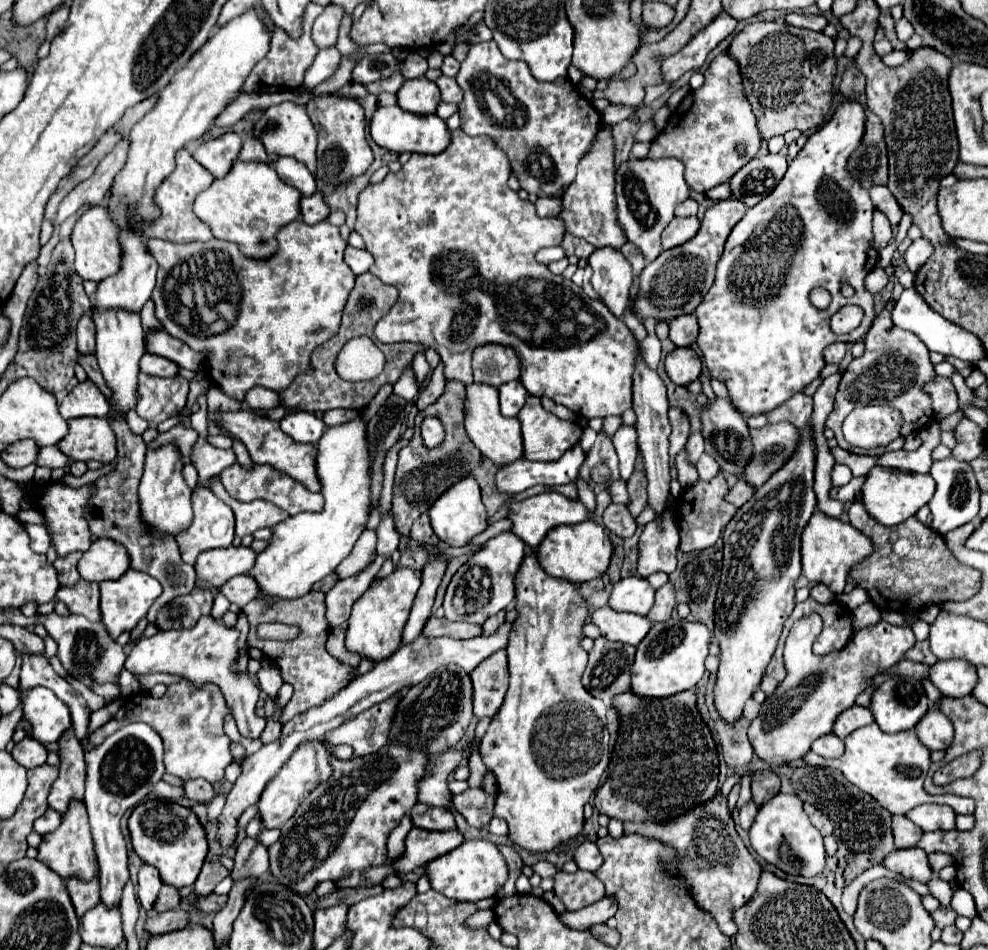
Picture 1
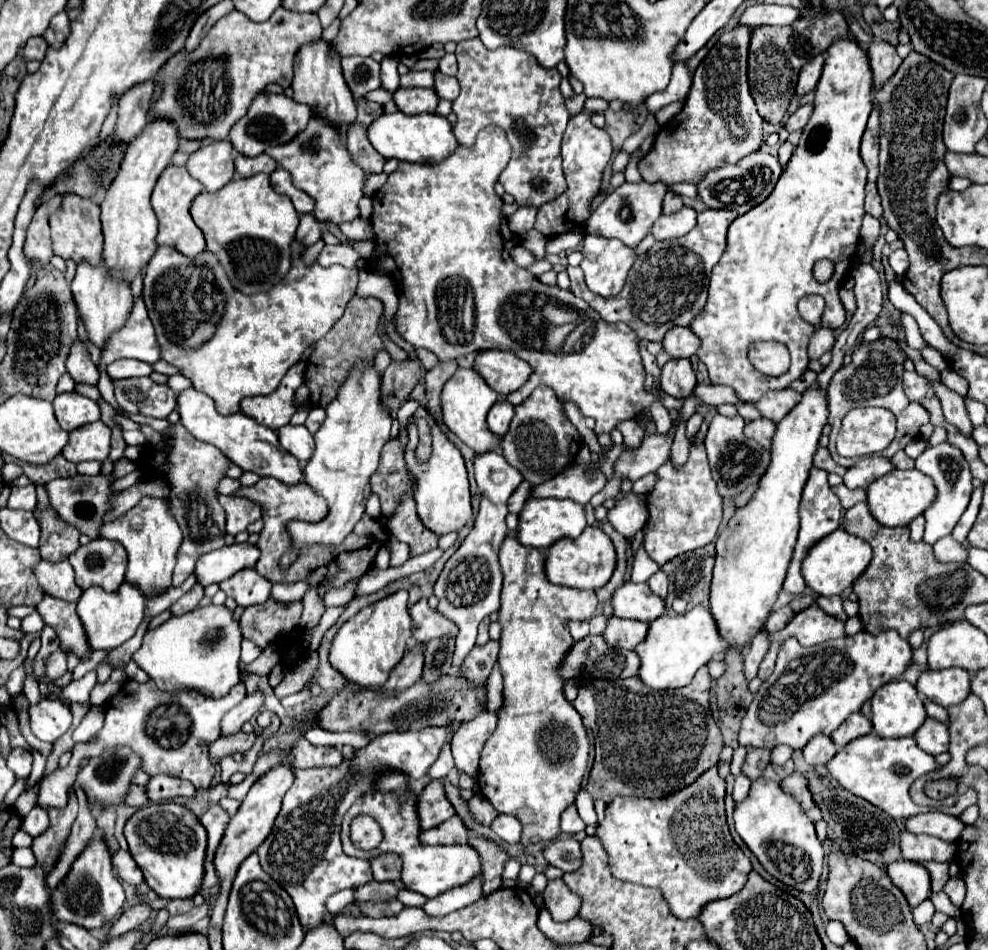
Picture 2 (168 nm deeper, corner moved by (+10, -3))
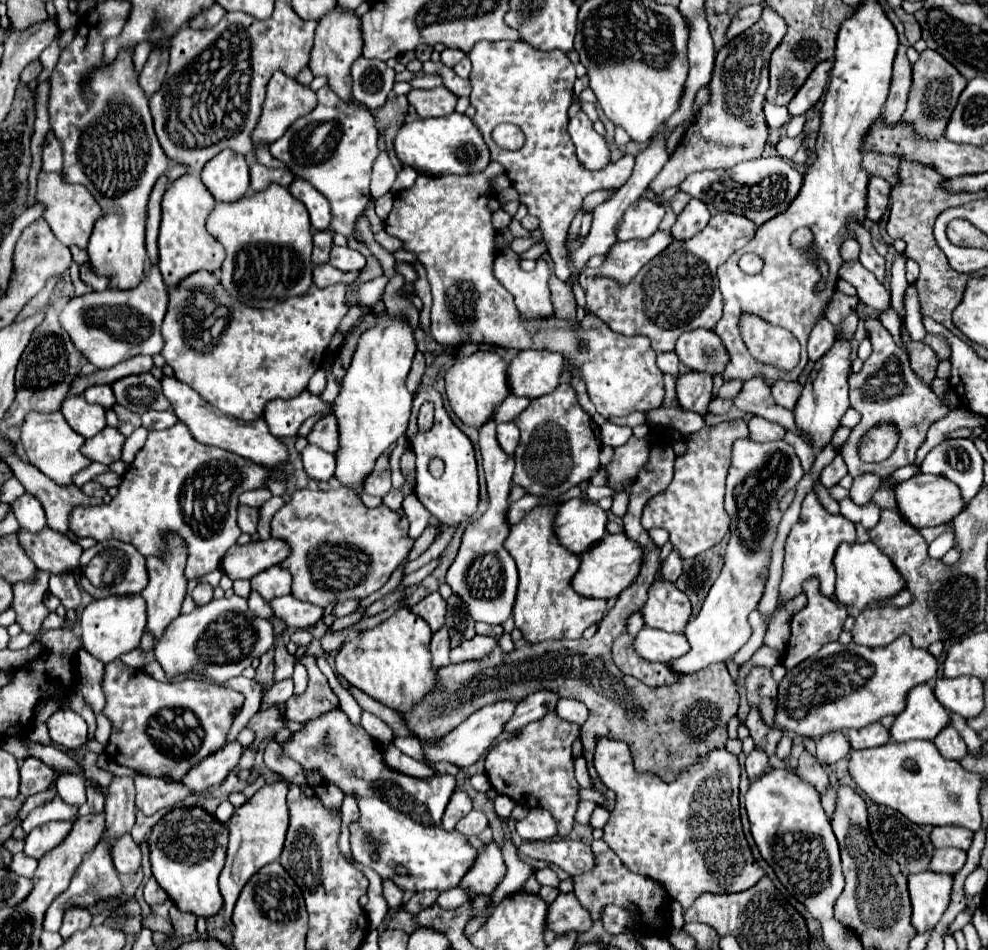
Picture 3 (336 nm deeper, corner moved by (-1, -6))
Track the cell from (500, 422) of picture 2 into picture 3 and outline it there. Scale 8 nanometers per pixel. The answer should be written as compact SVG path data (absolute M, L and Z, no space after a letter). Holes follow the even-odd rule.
M513 422L511 424L499 424L497 426L497 440L499 440L503 452L513 456L515 448L519 444L519 430L517 430L517 426Z

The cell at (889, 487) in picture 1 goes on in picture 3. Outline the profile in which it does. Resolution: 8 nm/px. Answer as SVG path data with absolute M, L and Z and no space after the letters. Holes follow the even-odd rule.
M923 472L899 484L895 490L895 496L897 496L897 504L903 518L915 528L947 524L965 508L965 500L961 498L961 490L955 482L943 476L933 476L933 474L923 474Z

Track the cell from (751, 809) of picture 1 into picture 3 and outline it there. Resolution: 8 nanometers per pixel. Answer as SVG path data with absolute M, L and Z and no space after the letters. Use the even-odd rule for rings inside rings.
M753 748L753 752L747 756L747 762L745 762L749 778L759 778L767 770L767 758L769 756L765 754L765 750Z

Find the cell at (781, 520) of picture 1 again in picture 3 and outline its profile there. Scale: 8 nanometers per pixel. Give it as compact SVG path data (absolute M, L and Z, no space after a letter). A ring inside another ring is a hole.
M837 338L831 350L819 358L809 372L809 378L803 386L803 392L795 404L795 420L801 430L805 430L813 438L813 448L819 452L829 440L833 438L833 432L839 426L841 416L849 408L849 396L847 396L847 378L851 374L851 342Z

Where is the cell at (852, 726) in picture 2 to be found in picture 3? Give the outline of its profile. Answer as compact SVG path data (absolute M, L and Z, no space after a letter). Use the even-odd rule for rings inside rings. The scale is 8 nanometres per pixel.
M879 722L867 726L867 728L859 728L859 730L847 730L849 742L853 750L863 750L863 748L875 748L875 746L883 746L891 740L891 734L885 726L881 726Z

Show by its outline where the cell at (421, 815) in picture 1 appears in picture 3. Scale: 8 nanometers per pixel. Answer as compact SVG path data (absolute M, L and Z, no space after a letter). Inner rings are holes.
M455 790L453 798L447 804L447 810L443 814L443 828L445 830L455 830L455 824L471 812L471 798L463 790Z

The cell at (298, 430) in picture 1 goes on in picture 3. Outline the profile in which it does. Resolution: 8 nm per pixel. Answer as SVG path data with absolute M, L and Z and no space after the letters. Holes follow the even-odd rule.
M307 446L303 452L303 468L311 480L317 482L327 482L335 474L335 456L317 448L317 446Z

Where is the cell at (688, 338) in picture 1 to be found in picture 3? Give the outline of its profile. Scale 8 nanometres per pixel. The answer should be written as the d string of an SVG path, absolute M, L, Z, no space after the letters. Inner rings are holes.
M705 328L681 334L675 352L689 370L707 372L711 376L723 374L729 364L729 354L723 340L713 330Z

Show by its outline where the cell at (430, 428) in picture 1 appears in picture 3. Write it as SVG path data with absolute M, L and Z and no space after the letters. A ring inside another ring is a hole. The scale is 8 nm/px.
M421 384L413 396L413 412L409 420L409 430L407 438L411 442L411 450L415 452L417 458L417 476L415 476L415 496L419 502L439 520L443 526L451 524L461 524L469 520L469 516L477 510L479 502L479 482L477 482L477 462L475 462L475 450L471 440L453 424L449 418L441 394L433 386ZM423 402L433 402L435 404L435 424L429 432L421 434L417 430L417 412ZM433 458L441 458L445 462L445 472L441 478L433 478L429 474L429 462Z

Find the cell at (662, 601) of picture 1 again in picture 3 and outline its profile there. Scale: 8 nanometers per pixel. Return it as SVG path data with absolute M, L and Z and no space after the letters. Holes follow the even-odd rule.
M673 550L673 552L667 556L667 560L663 562L663 566L661 566L661 574L663 574L665 580L675 582L675 580L679 578L681 570L683 570L683 558L681 558L681 554L679 554L677 550Z

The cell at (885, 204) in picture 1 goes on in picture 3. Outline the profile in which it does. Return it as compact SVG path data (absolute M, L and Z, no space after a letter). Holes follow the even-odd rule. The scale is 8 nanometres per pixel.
M871 176L867 184L867 218L873 222L879 222L883 212L887 210L887 200L889 200L891 186L883 178Z

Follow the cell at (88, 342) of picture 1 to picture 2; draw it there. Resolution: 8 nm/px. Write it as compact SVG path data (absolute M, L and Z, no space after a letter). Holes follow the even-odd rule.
M80 337L70 347L70 353L68 353L68 359L66 359L66 369L76 383L90 383L90 385L98 383L98 377L100 377L98 369L90 361L88 347Z

